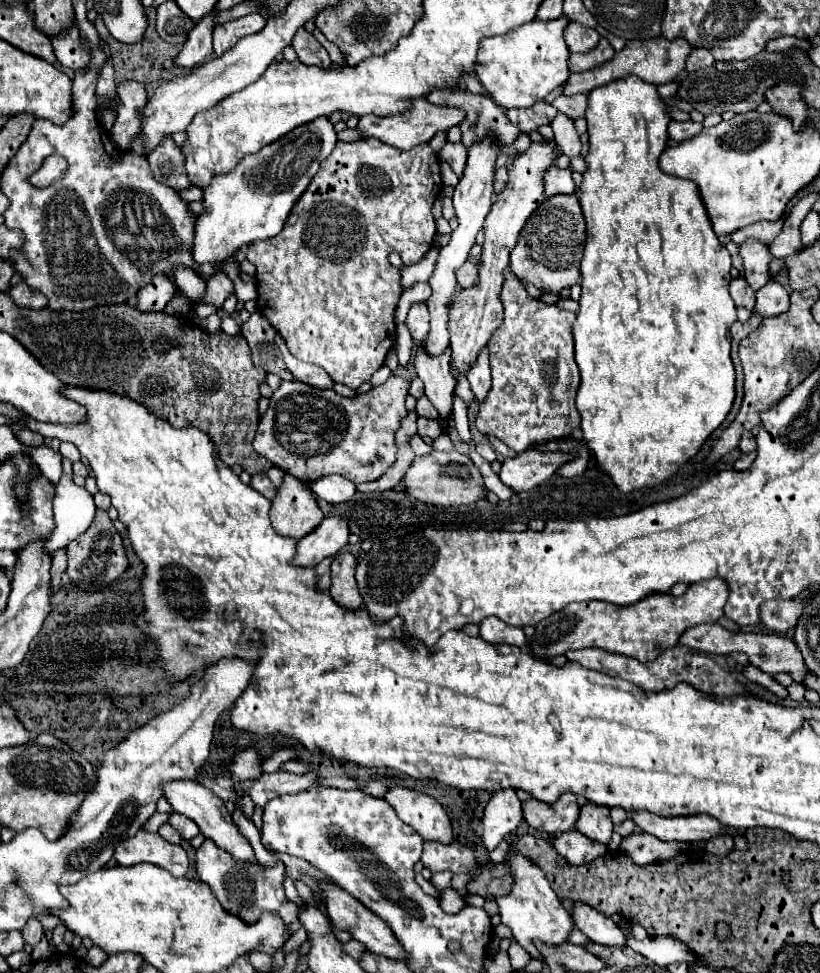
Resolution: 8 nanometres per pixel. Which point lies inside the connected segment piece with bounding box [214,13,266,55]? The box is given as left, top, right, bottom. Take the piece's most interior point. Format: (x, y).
(225, 35)

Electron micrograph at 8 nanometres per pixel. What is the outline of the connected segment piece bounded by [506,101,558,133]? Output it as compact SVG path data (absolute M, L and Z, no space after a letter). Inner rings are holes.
M544 101L532 105L532 107L526 107L526 109L508 109L506 111L508 119L522 133L532 133L532 131L538 131L542 125L550 125L550 121L554 119L556 113L558 111L552 105L544 103Z

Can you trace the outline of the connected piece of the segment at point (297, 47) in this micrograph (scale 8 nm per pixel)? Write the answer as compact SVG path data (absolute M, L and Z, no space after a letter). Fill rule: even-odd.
M298 29L296 31L296 35L292 39L292 47L294 47L294 51L298 53L298 59L304 65L316 65L316 67L322 67L322 69L332 67L332 61L330 61L328 51L306 29Z

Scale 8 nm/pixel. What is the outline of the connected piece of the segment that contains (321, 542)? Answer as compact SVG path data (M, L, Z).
M342 515L324 517L312 533L304 535L298 541L298 551L294 557L294 565L314 567L326 557L334 557L348 545L350 537L350 521Z

